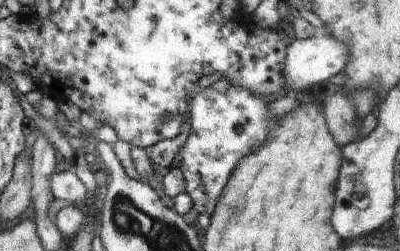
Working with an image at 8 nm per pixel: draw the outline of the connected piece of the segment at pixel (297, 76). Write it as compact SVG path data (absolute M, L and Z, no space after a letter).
M319 32L308 39L294 39L286 50L283 64L283 80L289 87L290 94L310 90L315 85L338 79L340 70L348 62L348 50L340 42L334 42L330 36Z

